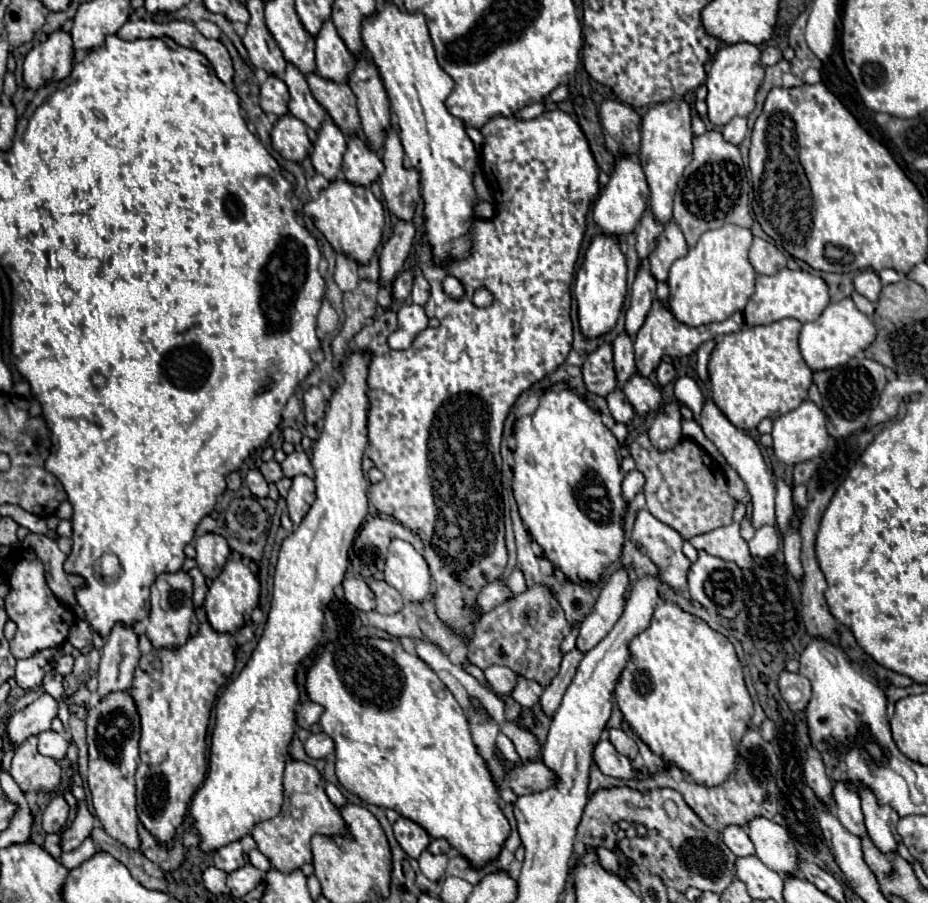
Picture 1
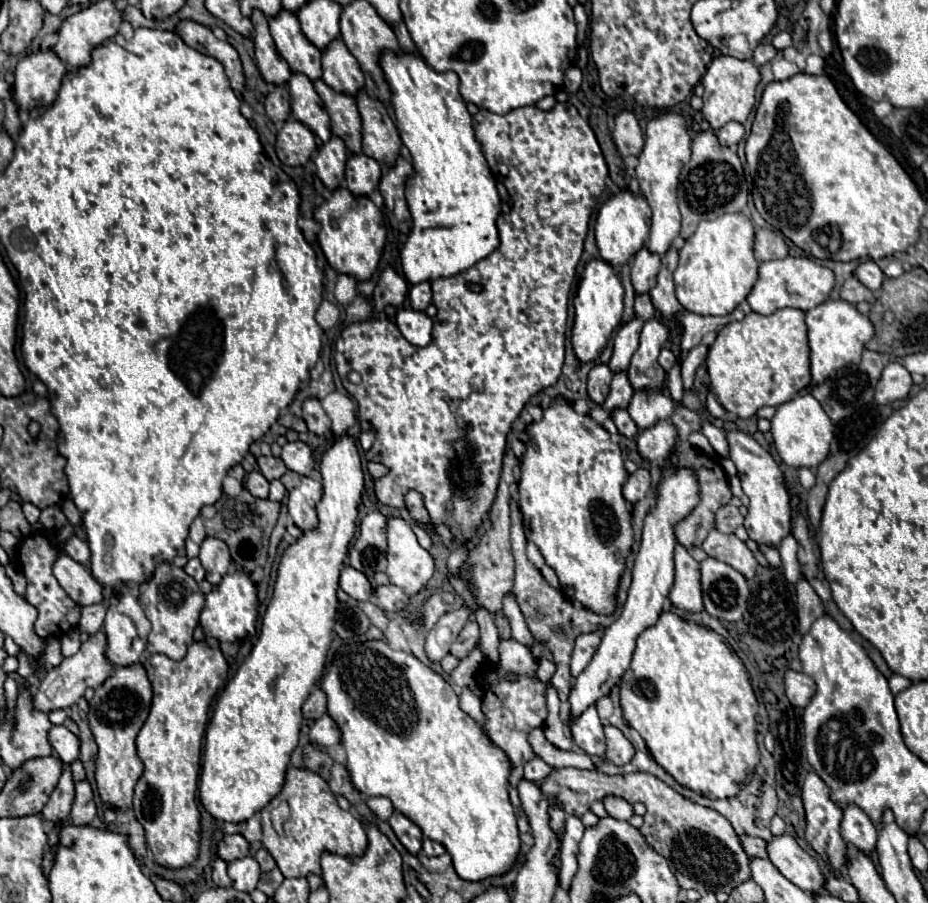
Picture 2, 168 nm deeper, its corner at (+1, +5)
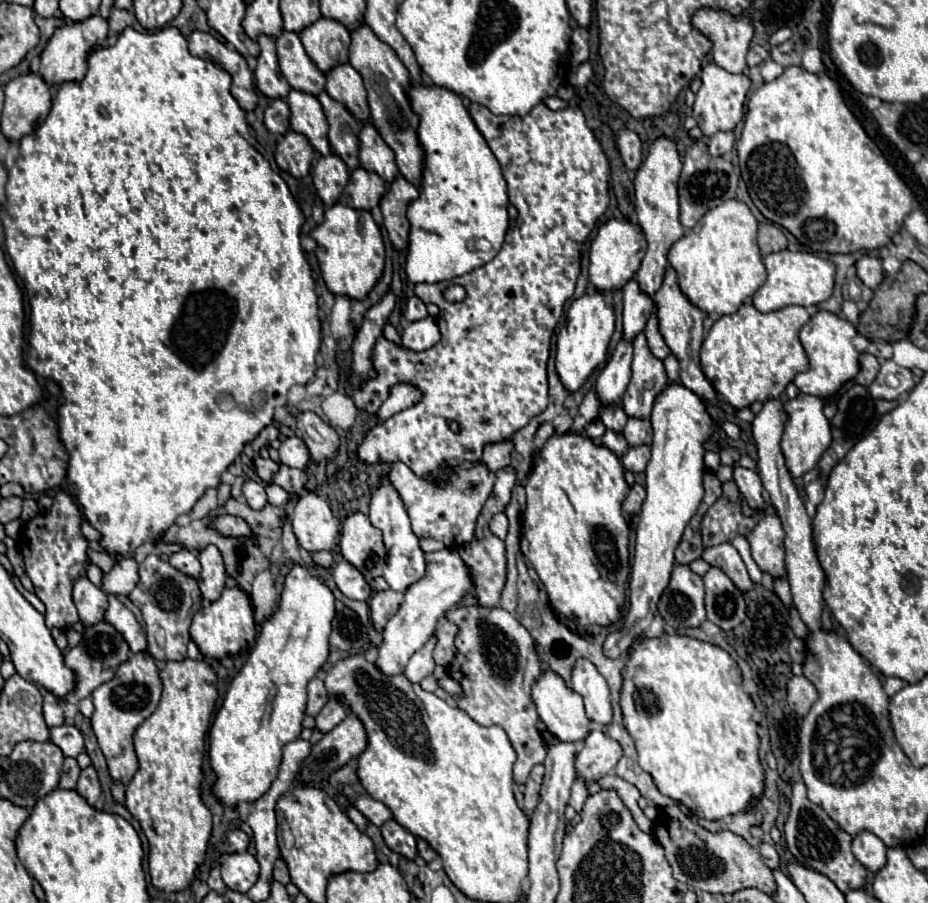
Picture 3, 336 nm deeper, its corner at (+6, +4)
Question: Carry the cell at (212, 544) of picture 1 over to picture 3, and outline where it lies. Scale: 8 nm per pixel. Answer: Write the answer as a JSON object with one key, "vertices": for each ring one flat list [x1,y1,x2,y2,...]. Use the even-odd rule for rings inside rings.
{"vertices":[[206,546,202,552,198,552,198,560,202,564,202,570,198,576,202,596,208,602,214,602,222,594,224,582,226,582,224,560,222,560,218,548,214,548,214,546]]}

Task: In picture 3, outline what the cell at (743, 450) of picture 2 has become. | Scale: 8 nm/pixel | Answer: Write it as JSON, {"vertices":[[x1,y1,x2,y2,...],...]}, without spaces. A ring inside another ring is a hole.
{"vertices":[[766,508,758,516,756,528,748,534,750,552,758,568,772,578,786,580,786,564,784,564,784,532,778,516]]}

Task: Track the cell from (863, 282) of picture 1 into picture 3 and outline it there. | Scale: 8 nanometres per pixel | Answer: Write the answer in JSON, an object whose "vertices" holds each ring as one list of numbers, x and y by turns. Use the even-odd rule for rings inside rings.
{"vertices":[[864,254,856,262,856,270,858,270,858,278,872,290,876,290,878,284,884,280,884,268,882,268,882,260,878,256]]}

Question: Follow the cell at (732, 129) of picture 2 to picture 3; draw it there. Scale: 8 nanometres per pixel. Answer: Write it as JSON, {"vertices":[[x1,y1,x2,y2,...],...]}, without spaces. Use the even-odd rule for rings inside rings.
{"vertices":[[718,132,708,140,708,152,712,156,724,156,734,146,734,134,732,132]]}

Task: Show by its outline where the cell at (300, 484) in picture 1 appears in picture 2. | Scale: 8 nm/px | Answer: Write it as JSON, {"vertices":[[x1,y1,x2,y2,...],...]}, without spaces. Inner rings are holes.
{"vertices":[[301,477,299,487,289,491,289,515,293,517,293,523,301,529,307,531,311,527,315,527,317,523,317,515,315,515,315,503,321,499,323,489,321,483,309,479,309,477]]}

